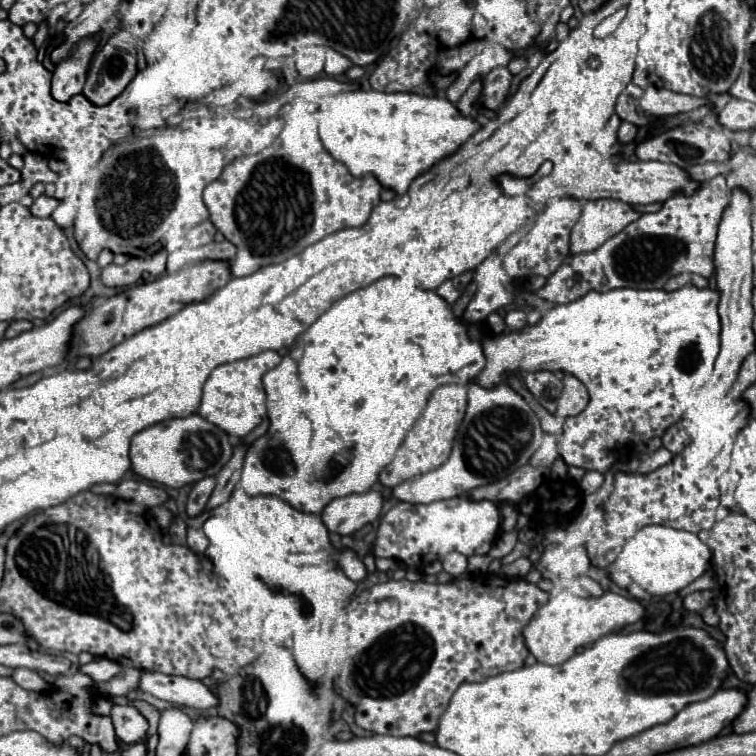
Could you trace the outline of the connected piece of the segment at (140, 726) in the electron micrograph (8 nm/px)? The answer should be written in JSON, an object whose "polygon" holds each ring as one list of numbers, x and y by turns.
{"polygon":[[114,705,110,717,114,721,116,735,124,743,136,743,136,741,140,741,140,739,146,737,148,721,138,713,138,709,134,705,126,705,126,707]]}

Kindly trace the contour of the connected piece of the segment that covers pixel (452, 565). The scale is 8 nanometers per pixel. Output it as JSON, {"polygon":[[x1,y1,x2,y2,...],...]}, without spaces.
{"polygon":[[448,553,448,555,444,557,442,565,444,565,444,571,446,571,446,573,450,573,452,577,458,577,458,575,462,575,462,573,466,571,468,559,466,559,462,553]]}

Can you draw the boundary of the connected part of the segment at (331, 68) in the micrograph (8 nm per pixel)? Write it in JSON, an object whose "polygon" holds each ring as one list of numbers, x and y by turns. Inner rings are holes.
{"polygon":[[328,49,328,53,326,53,326,65,324,65,324,71,328,75,332,75,332,77,342,75,342,73,346,73,350,69,350,65,352,65,350,59,346,59,344,55,340,55,334,49]]}

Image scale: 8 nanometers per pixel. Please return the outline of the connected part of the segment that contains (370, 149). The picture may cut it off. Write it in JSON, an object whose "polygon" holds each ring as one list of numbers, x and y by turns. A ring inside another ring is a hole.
{"polygon":[[348,82,348,85,358,85,358,91,346,91,346,93,338,93,338,95,328,95,328,97,324,97,324,99,320,99,320,101,318,101,318,111,316,111,316,117,318,117,318,129,320,129,320,139,322,139,322,145,324,145,324,147,326,147,326,151,330,151,330,155,334,155,334,159,338,159,338,161,342,161,342,163,344,163,344,165,346,165,346,167,348,167,348,169,350,169,350,173,352,173,352,175,354,175,354,177,362,177,362,175,368,175,368,173,370,173,370,175,374,175,374,177,376,177,376,179,378,179,378,183,380,183,380,185,382,185,382,187,384,187,384,189,390,189,390,191,394,191,394,193,396,193,396,195,404,195,404,193,406,193,406,191,408,191,408,185,410,185,410,183,412,183,412,179,414,179,414,177,418,177,418,175,420,175,420,173,424,173,424,171,428,171,428,169,430,169,430,167,432,167,432,165,436,165,436,163,438,163,438,161,440,161,440,159,444,159,444,157,448,157,448,155,450,155,450,153,454,153,454,151,456,151,456,149,458,149,458,147,460,147,460,145,462,145,462,143,464,143,464,141,466,141,466,139,468,139,468,137,470,137,470,135,474,135,474,133,476,133,476,131,478,131,478,127,480,127,480,121,476,121,476,119,474,119,474,117,464,117,464,115,460,115,460,113,458,113,458,109,456,109,456,105,454,105,454,103,450,103,450,101,448,101,448,99,446,99,446,97,444,97,444,95,436,95,436,97,426,97,426,95,416,95,416,93,408,93,408,92,392,92,392,93,386,93,386,92,380,92,380,91,375,91,375,90,373,90,373,89,368,89,368,90,367,90,367,91,365,91,365,90,364,90,364,89,362,89,362,88,361,88,361,86,360,86,360,85,359,85,359,84,357,84,357,83,354,83,354,82,351,82,351,83,349,83,349,82]]}

